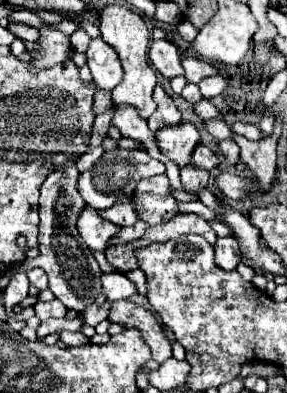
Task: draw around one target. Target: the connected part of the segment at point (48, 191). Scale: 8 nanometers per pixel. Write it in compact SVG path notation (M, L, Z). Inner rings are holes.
M72 162L62 166L60 170L54 170L42 184L40 190L40 238L38 238L38 250L40 256L34 258L34 266L40 266L50 280L50 290L54 296L68 306L70 310L84 310L88 304L96 300L96 296L102 292L100 282L100 266L94 258L94 254L80 242L80 234L76 230L76 218L80 218L80 210L84 210L86 202L76 190L78 170Z

